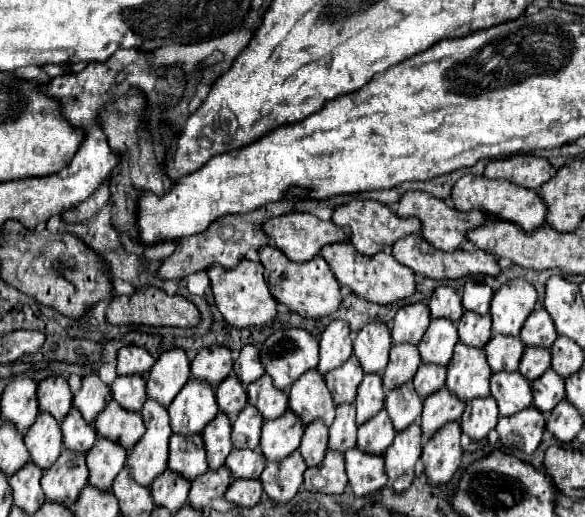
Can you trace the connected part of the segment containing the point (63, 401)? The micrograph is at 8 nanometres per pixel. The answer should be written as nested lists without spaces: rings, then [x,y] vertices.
[[[50,376],[38,384],[40,410],[50,412],[56,420],[62,420],[72,408],[72,392],[66,378]]]

